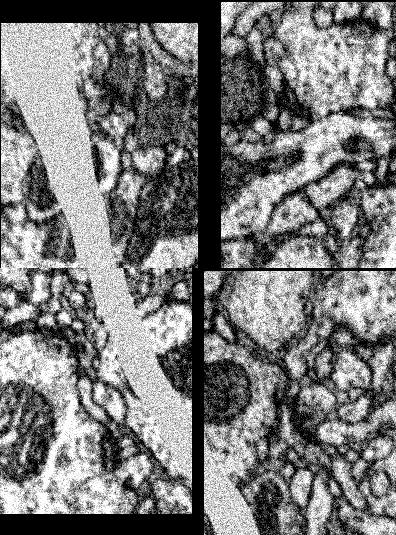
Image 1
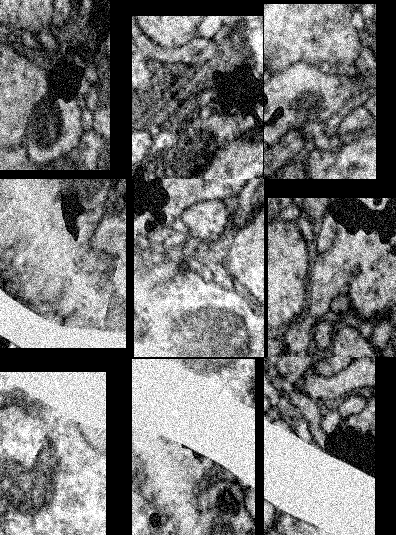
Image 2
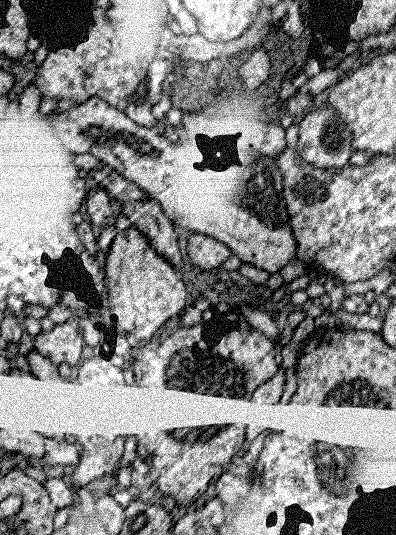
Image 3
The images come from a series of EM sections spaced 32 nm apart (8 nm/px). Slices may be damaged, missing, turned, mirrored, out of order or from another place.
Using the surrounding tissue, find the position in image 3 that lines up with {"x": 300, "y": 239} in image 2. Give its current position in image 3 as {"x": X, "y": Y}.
{"x": 114, "y": 246}

